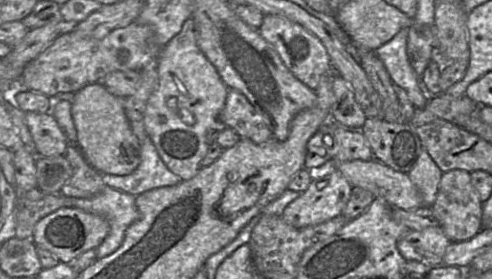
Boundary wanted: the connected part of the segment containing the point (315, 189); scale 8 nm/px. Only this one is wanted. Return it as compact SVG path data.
M337 170L311 180L307 190L289 203L281 217L295 227L305 228L326 222L343 213L352 185Z

